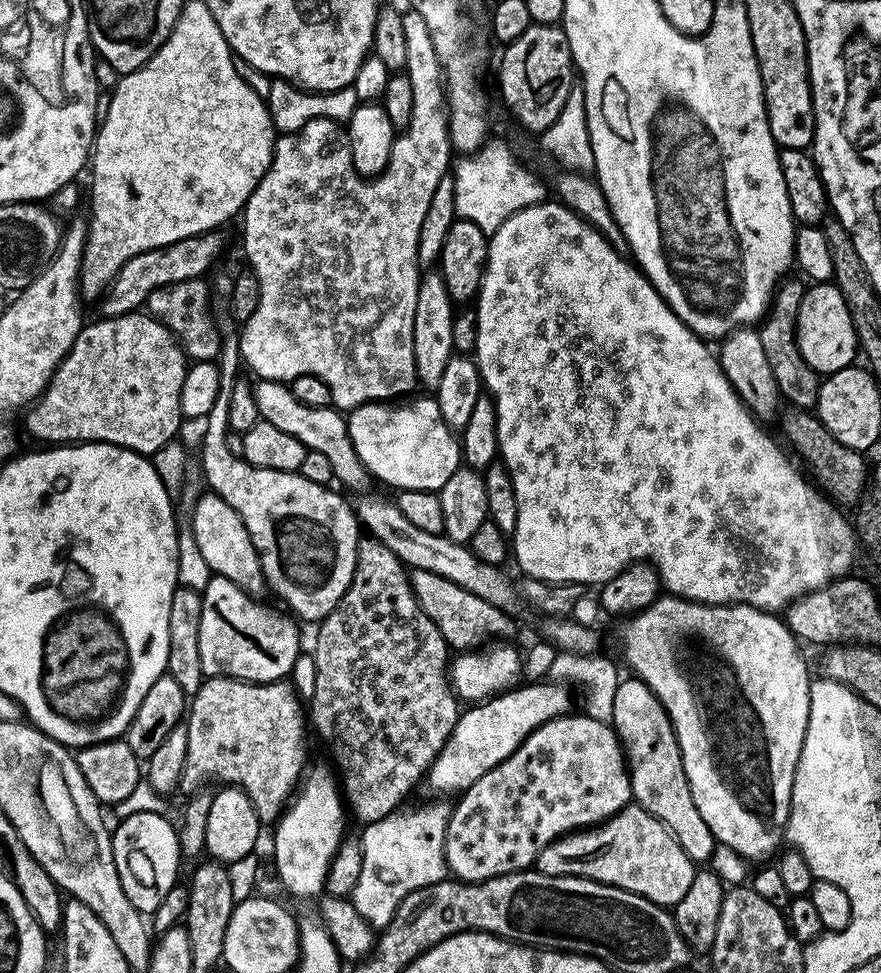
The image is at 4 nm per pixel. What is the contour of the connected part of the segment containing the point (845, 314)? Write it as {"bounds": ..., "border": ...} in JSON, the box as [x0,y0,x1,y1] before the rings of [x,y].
{"bounds":[796,282,858,374],"border":[[[816,282],[805,291],[802,298],[802,306],[798,310],[798,322],[796,323],[796,341],[800,347],[800,353],[805,365],[817,374],[831,374],[843,368],[853,367],[855,356],[858,356],[856,342],[856,330],[854,322],[850,318],[850,310],[846,306],[846,298],[832,282]]]}

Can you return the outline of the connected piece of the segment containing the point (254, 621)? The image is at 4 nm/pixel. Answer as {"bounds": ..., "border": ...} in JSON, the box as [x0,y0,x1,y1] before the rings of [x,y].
{"bounds":[198,575,302,684],"border":[[[213,575],[211,582],[204,587],[202,622],[198,626],[198,651],[205,677],[229,676],[232,680],[244,680],[248,684],[273,684],[275,680],[291,677],[294,662],[302,655],[297,621],[291,615],[279,616],[278,613],[263,608],[260,602],[230,582],[230,578]]]}

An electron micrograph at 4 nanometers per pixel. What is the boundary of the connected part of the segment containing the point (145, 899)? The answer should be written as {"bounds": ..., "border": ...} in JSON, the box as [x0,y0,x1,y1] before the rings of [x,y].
{"bounds":[112,812,182,914],"border":[[[143,812],[133,816],[123,817],[120,825],[115,825],[112,832],[112,849],[114,850],[114,866],[118,866],[118,878],[122,878],[122,890],[126,890],[126,898],[134,902],[140,912],[151,914],[158,910],[158,902],[166,898],[166,894],[177,883],[176,871],[180,868],[182,857],[180,854],[180,837],[177,829],[167,820],[167,815],[159,812]]]}

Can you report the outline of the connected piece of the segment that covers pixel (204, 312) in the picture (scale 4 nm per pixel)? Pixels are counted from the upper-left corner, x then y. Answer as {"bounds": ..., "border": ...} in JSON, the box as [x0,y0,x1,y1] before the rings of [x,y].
{"bounds":[146,278,222,361],"border":[[[197,278],[186,282],[174,282],[170,286],[156,288],[148,296],[146,311],[148,315],[160,320],[180,341],[189,361],[215,361],[220,355],[222,343],[221,329],[216,329],[216,316],[212,313],[212,292],[208,289],[207,279]]]}

